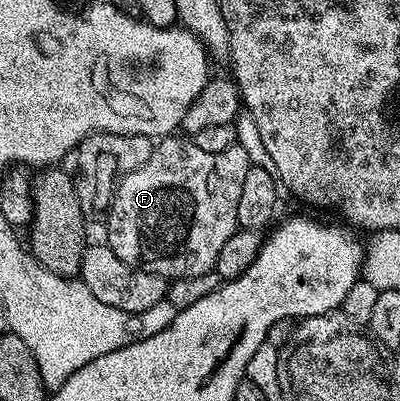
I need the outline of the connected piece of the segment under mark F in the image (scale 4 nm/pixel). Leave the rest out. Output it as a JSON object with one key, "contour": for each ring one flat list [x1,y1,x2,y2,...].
{"contour":[[183,135,164,137,152,148,149,159,137,167,115,192,110,209,105,214,107,237,105,243,125,263,134,269,156,273,168,279,196,277,215,268,217,255,239,228,237,202,241,200,241,186,249,175,253,158,242,143,230,145,225,151,201,151,194,140]]}

